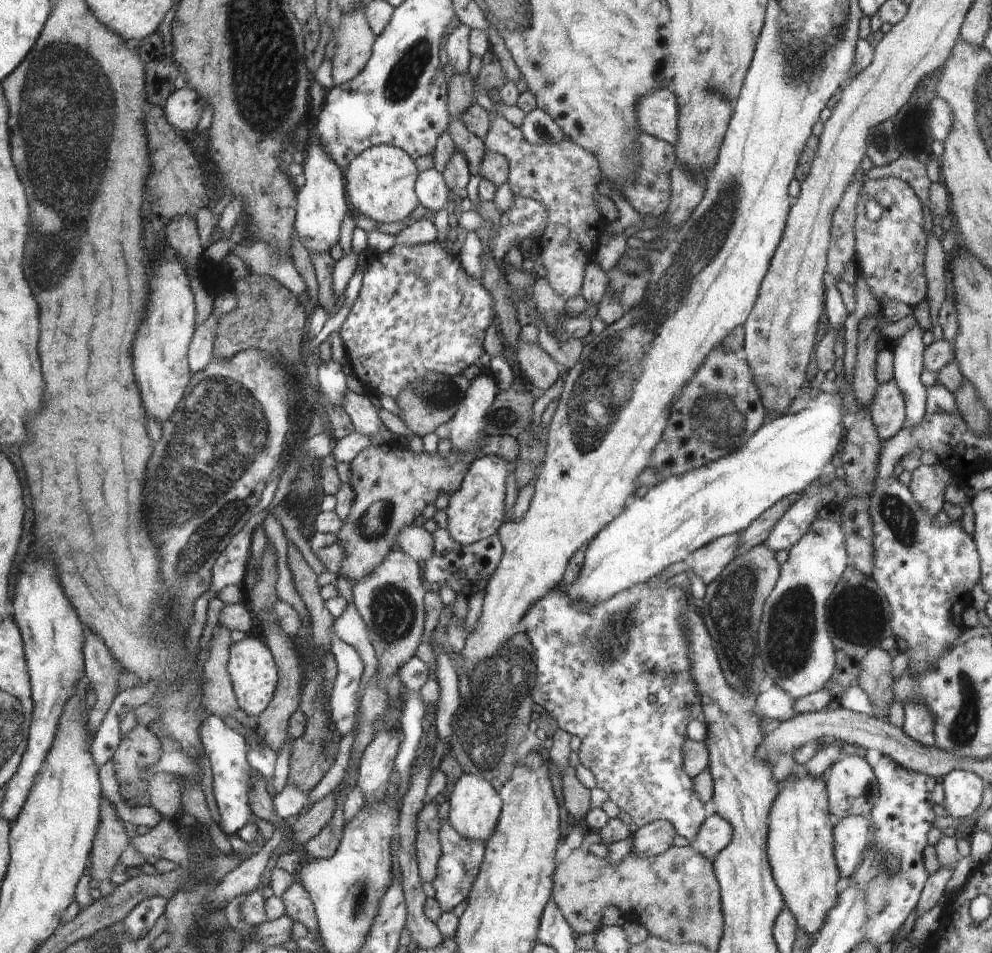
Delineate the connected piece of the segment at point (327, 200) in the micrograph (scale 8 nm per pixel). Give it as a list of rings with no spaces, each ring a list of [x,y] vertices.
[[[318,142],[307,145],[304,150],[307,156],[299,170],[304,173],[306,182],[299,189],[297,198],[297,237],[309,253],[330,253],[331,249],[338,244],[340,226],[342,226],[344,216],[348,213],[342,171],[323,148],[320,148]]]

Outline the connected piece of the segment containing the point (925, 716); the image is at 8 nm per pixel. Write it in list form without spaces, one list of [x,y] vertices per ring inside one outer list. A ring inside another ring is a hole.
[[[907,701],[903,706],[905,721],[903,727],[906,736],[918,744],[932,750],[935,745],[933,735],[933,718],[929,710],[922,703]]]

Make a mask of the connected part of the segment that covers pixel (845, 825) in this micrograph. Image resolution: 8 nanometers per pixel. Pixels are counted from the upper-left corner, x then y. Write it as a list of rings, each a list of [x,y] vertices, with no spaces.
[[[850,815],[834,824],[837,867],[842,878],[850,878],[856,872],[868,842],[870,825],[872,822],[868,815]]]

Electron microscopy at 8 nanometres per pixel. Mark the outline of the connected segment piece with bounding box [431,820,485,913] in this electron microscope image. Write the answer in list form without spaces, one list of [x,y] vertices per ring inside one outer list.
[[[449,820],[442,823],[440,830],[441,858],[437,866],[437,876],[434,877],[431,884],[436,890],[436,900],[439,902],[443,913],[452,911],[467,897],[474,879],[480,872],[485,844],[468,840],[449,823]]]

